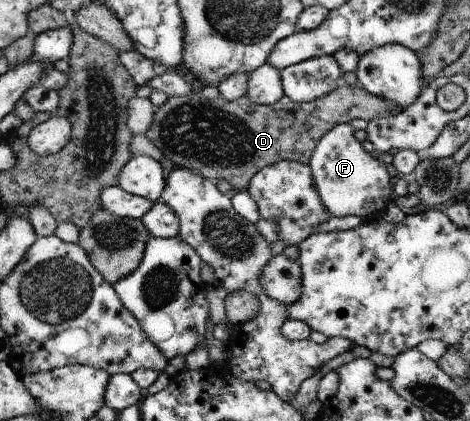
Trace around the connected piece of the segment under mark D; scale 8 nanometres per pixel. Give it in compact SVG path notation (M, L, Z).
M344 81L331 93L319 97L315 101L295 103L287 96L281 97L277 103L269 106L250 102L247 94L238 101L227 101L219 96L215 99L204 98L200 91L181 97L169 97L169 101L156 108L151 127L145 131L145 137L178 168L185 168L216 182L226 180L239 192L247 191L249 181L258 171L281 160L293 160L309 165L312 153L323 136L339 124L348 124L353 119L370 122L373 119L397 115L403 111L401 107L389 103L387 99L379 99L369 91L360 87L351 87Z

